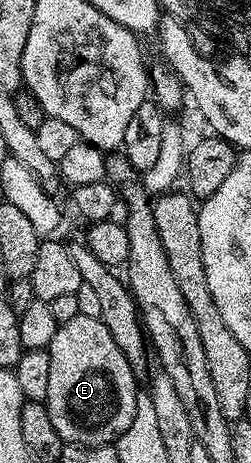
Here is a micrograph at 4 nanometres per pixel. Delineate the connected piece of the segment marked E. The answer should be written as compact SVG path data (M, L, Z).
M79 314L58 326L47 350L51 374L44 404L62 444L73 443L76 447L116 444L135 417L139 388L138 376L127 357L119 353L111 329L107 329L101 318Z

